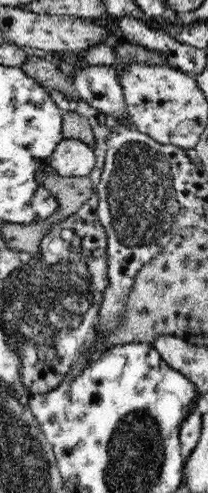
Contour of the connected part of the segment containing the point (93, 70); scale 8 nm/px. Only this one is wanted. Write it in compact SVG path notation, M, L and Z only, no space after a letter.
M97 66L78 71L73 82L78 96L91 106L115 118L125 128L135 126L127 112L127 103L114 66Z

